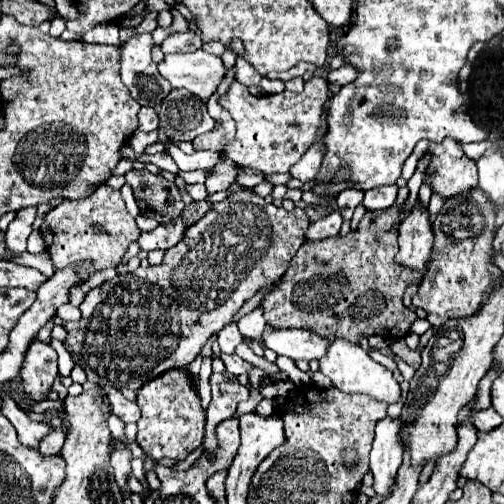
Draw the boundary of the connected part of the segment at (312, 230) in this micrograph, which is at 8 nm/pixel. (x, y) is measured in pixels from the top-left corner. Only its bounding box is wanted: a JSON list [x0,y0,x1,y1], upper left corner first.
[305,210,343,242]

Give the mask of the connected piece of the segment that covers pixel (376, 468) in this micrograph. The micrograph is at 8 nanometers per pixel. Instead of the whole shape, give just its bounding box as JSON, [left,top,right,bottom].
[371,416,401,498]

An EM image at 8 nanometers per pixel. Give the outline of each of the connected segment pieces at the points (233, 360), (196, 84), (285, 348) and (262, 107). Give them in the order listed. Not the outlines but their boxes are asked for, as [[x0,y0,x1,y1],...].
[[219,352,253,376],[157,50,225,98],[261,328,329,360],[219,76,329,174]]

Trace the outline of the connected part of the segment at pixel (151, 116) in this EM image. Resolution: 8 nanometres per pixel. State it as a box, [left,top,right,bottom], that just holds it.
[139,108,159,132]

